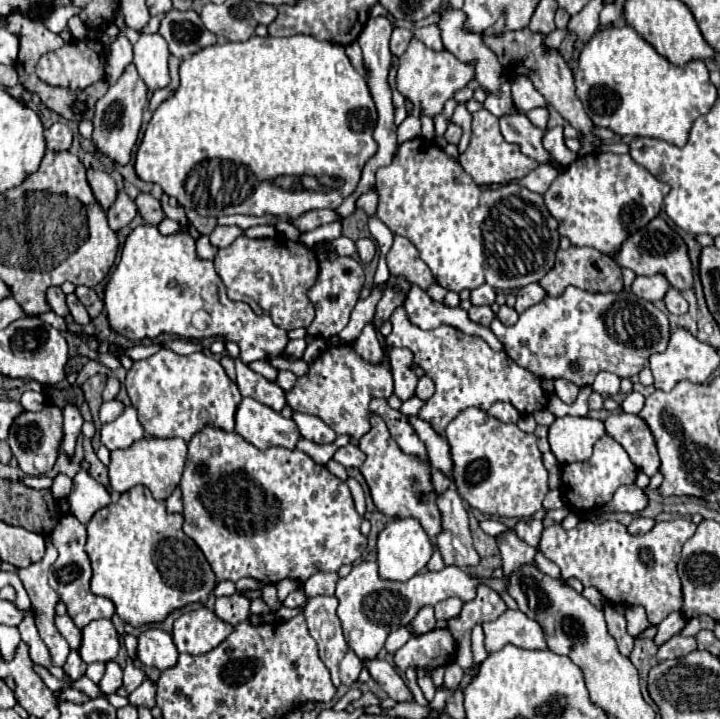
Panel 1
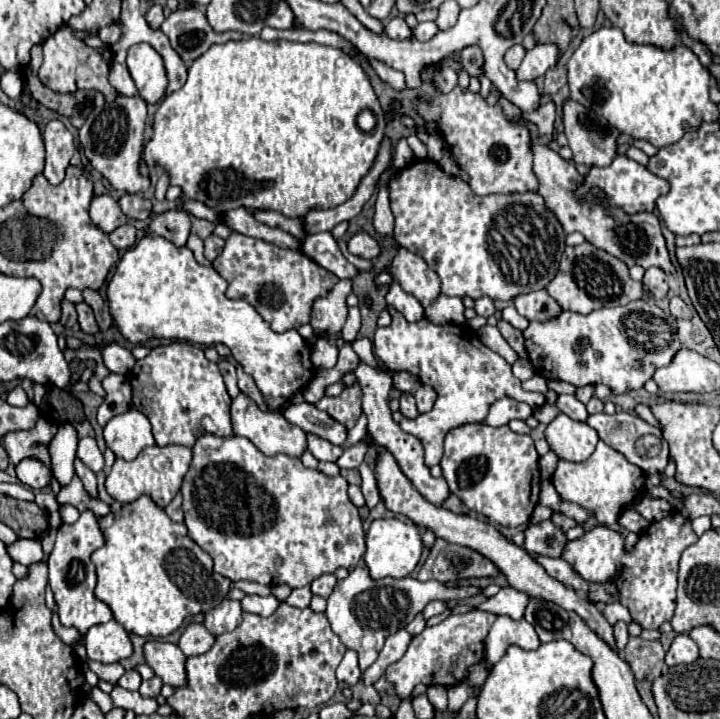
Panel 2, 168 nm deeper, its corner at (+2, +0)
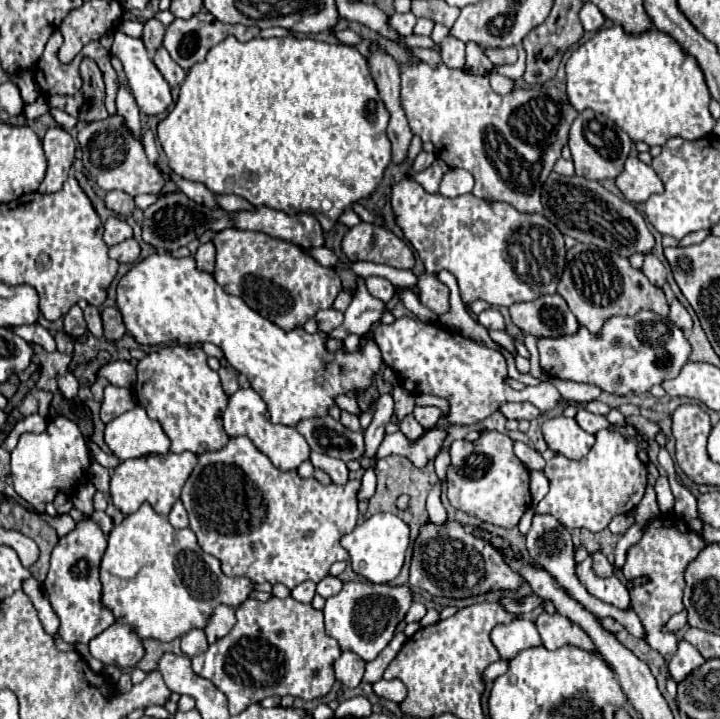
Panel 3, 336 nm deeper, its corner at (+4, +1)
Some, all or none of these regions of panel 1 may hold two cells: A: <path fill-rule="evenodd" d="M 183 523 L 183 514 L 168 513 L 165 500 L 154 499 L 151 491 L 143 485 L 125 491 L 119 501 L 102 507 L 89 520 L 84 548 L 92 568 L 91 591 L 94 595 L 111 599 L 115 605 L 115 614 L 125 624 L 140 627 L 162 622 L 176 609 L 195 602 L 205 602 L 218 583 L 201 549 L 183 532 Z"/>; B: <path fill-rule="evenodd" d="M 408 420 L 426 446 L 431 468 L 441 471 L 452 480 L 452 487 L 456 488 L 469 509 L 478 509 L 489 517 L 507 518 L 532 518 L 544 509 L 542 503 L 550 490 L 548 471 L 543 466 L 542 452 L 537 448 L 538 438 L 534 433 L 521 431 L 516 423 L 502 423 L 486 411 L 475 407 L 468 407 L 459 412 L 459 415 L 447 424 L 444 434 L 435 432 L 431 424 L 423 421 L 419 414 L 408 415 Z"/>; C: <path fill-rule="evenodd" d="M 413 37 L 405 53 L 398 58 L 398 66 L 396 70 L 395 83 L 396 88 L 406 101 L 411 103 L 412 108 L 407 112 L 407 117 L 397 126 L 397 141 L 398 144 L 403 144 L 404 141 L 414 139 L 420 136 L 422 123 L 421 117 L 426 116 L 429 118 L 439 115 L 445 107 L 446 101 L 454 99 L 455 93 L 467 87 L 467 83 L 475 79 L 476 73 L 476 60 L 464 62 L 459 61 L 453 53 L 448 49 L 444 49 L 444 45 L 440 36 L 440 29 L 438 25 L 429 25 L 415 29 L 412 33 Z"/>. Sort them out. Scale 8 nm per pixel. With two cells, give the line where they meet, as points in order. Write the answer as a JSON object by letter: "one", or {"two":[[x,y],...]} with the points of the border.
{"A":"one","B":{"two":[[444,434],[450,449],[452,479]]},"C":{"two":[[413,37],[430,48],[443,48]]}}

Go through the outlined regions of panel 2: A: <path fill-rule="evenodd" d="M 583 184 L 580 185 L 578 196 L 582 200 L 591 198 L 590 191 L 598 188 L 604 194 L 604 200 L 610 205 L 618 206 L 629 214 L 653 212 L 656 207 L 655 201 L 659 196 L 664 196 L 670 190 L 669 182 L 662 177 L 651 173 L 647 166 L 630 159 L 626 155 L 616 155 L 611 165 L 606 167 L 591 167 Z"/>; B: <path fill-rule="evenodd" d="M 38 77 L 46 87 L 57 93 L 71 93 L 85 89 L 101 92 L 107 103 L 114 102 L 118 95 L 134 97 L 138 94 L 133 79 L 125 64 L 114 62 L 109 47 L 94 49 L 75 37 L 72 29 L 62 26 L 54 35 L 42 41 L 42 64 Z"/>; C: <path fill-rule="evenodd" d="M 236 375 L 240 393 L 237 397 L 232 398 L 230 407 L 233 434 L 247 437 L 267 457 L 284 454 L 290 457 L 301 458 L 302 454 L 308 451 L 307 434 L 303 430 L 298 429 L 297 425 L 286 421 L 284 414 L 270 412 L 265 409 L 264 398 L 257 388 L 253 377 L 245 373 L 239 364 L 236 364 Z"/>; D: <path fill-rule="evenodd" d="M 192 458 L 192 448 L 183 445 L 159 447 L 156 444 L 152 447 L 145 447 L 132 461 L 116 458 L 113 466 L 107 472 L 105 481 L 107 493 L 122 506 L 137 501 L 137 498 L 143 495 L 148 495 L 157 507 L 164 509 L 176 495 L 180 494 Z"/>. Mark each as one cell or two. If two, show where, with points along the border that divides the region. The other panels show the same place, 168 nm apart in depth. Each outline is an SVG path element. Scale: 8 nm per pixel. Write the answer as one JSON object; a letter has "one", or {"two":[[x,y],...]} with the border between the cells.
{"A":"one","B":{"two":[[113,61],[109,65],[107,77],[118,94]]},"C":{"two":[[240,392],[243,392],[263,407]]},"D":"one"}

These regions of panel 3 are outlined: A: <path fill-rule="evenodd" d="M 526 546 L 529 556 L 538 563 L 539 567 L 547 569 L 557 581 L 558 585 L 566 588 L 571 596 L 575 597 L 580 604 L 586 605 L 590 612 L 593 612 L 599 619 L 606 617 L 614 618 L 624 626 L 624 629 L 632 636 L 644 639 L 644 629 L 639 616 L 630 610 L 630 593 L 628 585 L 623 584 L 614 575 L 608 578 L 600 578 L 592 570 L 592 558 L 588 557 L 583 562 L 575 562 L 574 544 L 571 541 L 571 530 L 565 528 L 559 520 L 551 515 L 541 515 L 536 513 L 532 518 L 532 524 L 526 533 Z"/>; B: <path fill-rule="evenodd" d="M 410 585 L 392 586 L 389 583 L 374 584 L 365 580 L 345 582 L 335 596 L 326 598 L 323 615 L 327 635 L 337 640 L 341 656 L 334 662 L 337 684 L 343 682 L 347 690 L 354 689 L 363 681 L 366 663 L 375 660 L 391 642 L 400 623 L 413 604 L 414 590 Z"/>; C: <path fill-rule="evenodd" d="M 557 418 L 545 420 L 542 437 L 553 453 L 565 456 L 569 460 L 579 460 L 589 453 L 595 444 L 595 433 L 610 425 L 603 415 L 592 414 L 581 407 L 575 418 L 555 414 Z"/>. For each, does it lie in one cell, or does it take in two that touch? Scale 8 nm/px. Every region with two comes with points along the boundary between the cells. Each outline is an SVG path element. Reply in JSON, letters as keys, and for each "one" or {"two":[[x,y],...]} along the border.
{"A":{"two":[[576,562],[572,569],[574,575],[592,595],[619,608],[629,609]]},"B":{"two":[[342,651],[350,650],[354,652],[365,663]]},"C":{"two":[[575,418],[576,423],[580,427],[593,435]]}}

